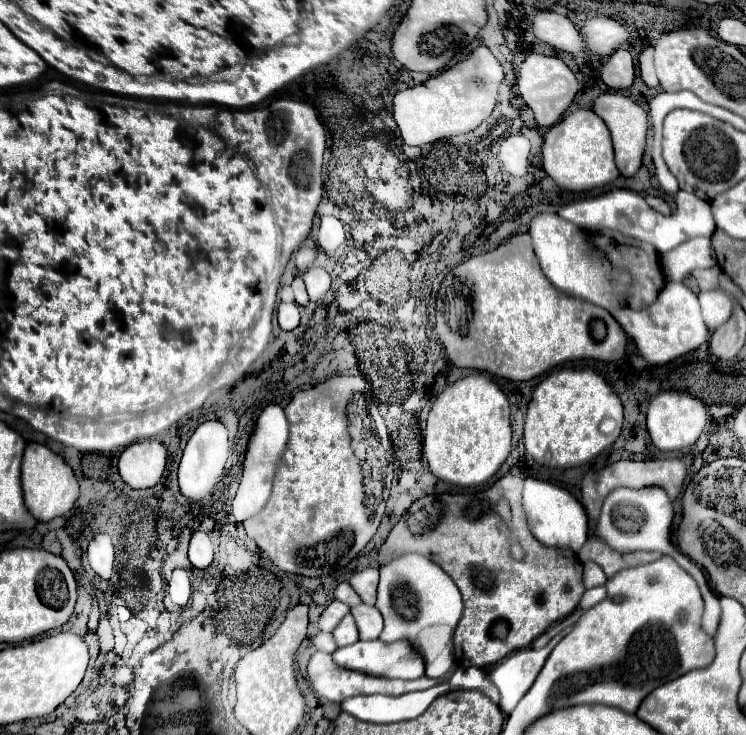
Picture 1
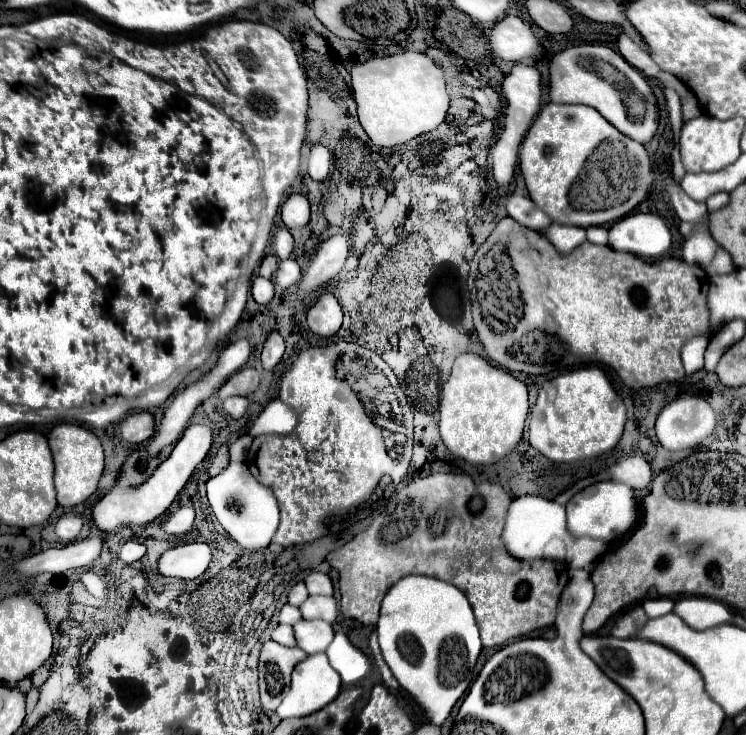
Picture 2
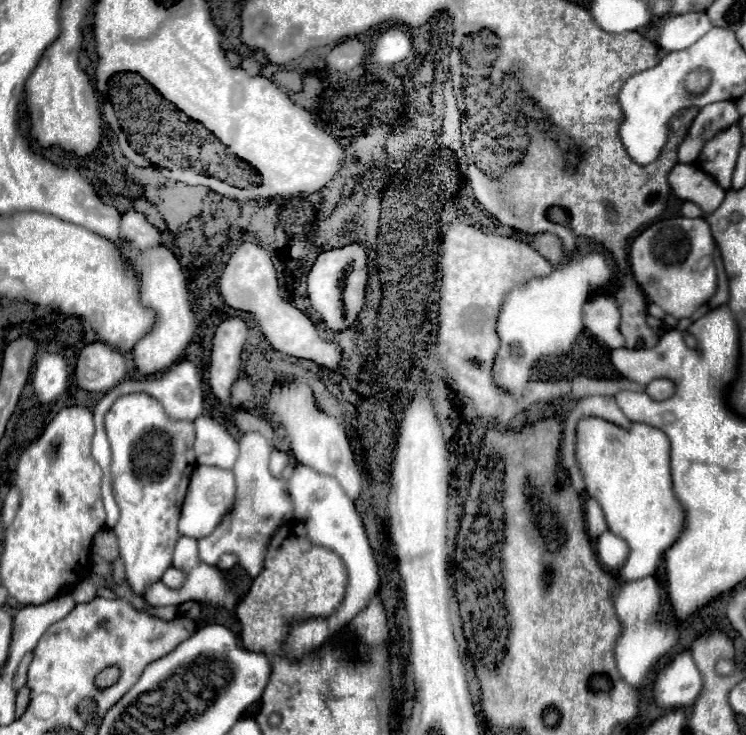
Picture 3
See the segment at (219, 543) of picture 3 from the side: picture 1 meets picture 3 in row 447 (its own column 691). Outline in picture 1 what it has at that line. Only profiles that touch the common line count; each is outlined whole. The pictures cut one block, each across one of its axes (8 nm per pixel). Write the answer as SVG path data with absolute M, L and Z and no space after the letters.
M692 238L680 244L676 250L670 250L662 256L664 272L670 280L680 282L686 274L696 268L710 268L716 266L716 256L710 244L710 238Z

